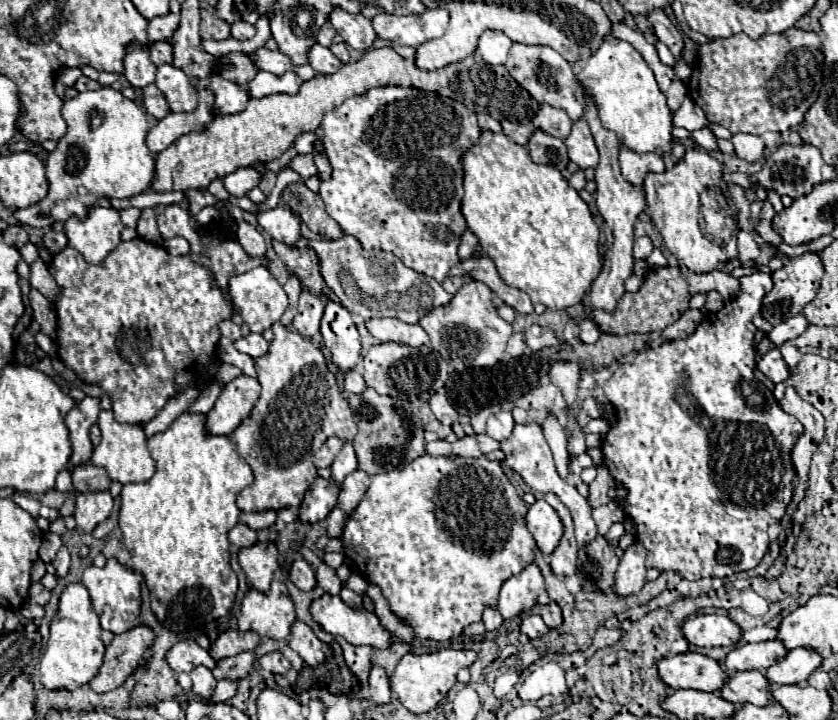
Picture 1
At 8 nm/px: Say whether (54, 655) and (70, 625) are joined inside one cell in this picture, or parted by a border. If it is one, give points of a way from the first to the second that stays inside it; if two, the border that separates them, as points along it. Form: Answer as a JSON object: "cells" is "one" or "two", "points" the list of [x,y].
{"cells":"one","points":[[62,640]]}

